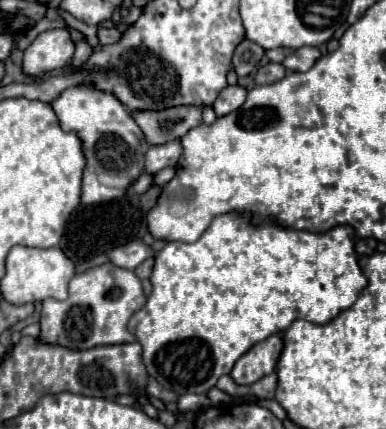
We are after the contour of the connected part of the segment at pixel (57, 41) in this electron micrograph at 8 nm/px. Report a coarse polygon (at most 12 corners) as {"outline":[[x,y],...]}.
{"outline":[[68,29],[42,31],[24,51],[24,73],[72,63]]}

